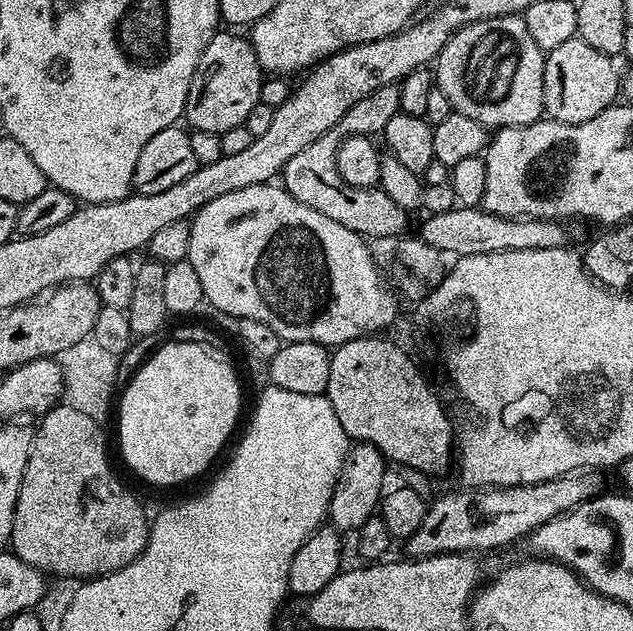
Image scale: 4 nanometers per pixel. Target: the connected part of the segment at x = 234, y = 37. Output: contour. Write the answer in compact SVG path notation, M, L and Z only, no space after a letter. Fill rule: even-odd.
M234 30L215 32L200 58L192 86L188 90L185 123L195 132L219 134L243 127L252 106L262 99L263 83L264 73L249 39Z

